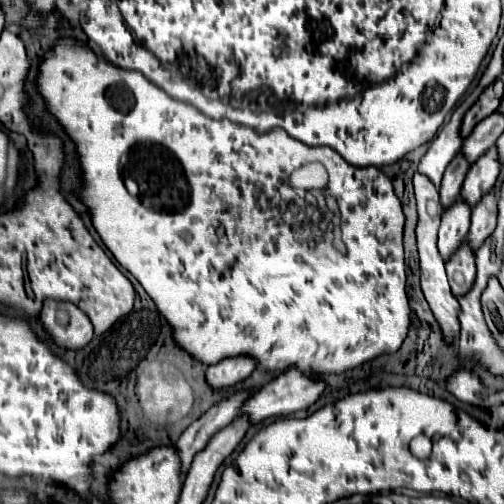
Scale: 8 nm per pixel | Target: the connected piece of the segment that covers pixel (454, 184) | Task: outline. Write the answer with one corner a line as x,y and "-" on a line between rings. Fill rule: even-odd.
459,152
459,154
451,160
449,168
447,168
445,174
443,174
443,182
441,182
441,190
439,190
439,194
441,194
441,206
443,206
443,208
449,208
449,204
453,204
453,200
457,200
467,170
469,170
469,164
467,164
467,160
463,158
463,154

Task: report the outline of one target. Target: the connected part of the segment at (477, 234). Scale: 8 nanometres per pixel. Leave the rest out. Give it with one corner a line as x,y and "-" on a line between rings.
493,194
483,196
483,200
471,210
471,228
469,228
469,248
473,252
493,234
497,224
497,200

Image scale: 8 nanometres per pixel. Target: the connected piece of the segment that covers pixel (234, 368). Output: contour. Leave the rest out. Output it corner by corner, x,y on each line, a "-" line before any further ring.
237,356
235,360
225,358
217,366
209,366
205,370
205,380
213,390
229,388
237,382
243,382
255,370
255,360
247,356

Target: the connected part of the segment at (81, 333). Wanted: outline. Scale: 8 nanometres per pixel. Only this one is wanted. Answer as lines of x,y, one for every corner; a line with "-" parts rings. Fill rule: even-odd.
47,298
41,308
41,320
53,340
63,348
83,348
93,338
89,316
71,302

